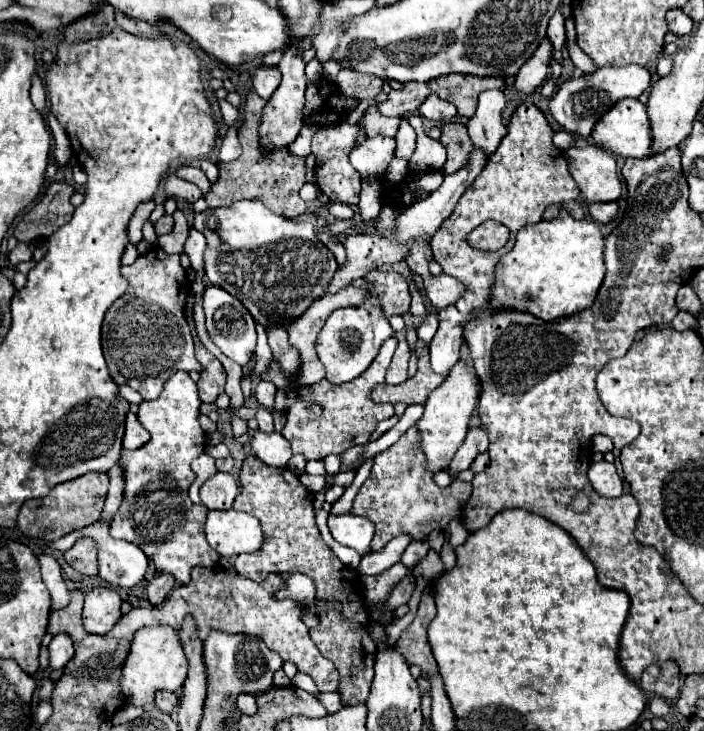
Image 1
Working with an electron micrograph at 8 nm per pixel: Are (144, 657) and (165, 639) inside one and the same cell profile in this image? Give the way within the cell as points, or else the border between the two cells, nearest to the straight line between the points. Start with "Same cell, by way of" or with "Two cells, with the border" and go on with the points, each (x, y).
Same cell, by way of (156, 647)

